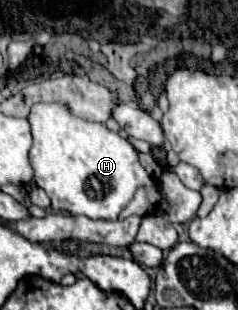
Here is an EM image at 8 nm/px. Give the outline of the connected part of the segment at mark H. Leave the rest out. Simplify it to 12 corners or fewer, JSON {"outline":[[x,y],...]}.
{"outline":[[65,103],[33,105],[29,157],[53,211],[147,215],[137,149]]}

